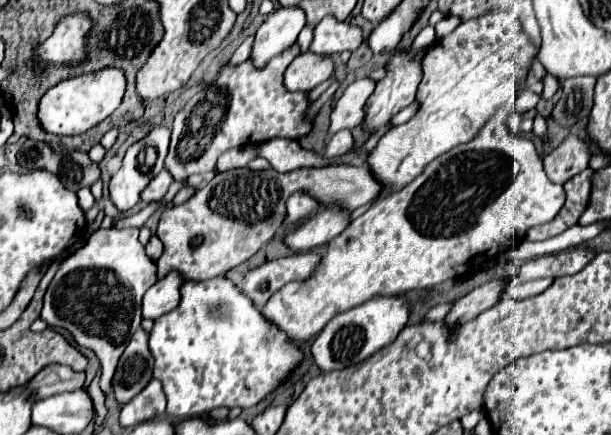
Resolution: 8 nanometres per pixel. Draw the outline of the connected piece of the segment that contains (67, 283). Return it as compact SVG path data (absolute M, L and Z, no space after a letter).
M138 228L96 230L90 240L70 254L52 278L40 318L48 326L68 330L78 346L90 348L102 368L102 392L110 392L118 358L142 322L140 304L144 292L156 284L156 264L138 242Z

